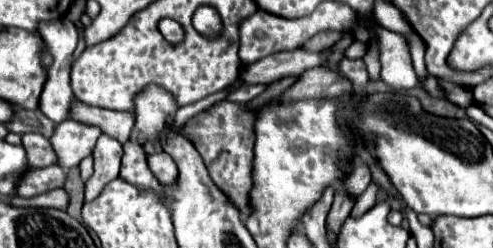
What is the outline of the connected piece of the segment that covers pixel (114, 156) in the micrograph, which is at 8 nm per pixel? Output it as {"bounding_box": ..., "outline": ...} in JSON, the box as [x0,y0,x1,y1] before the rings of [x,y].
{"bounding_box":[85,135,123,201],"outline":[[[101,135],[97,139],[97,145],[93,149],[95,171],[91,179],[85,183],[85,201],[93,201],[109,181],[119,177],[121,155],[123,155],[123,149],[119,141],[109,139],[109,135]]]}

